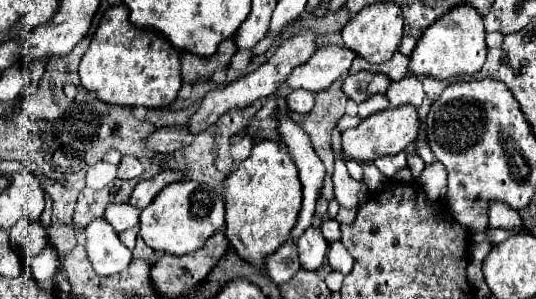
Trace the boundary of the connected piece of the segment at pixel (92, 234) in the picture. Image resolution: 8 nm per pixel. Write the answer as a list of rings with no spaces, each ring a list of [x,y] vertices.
[[[105,218],[93,220],[87,226],[85,248],[93,264],[93,270],[101,276],[119,274],[131,262],[131,250],[123,246],[117,232],[111,228],[111,224]]]

